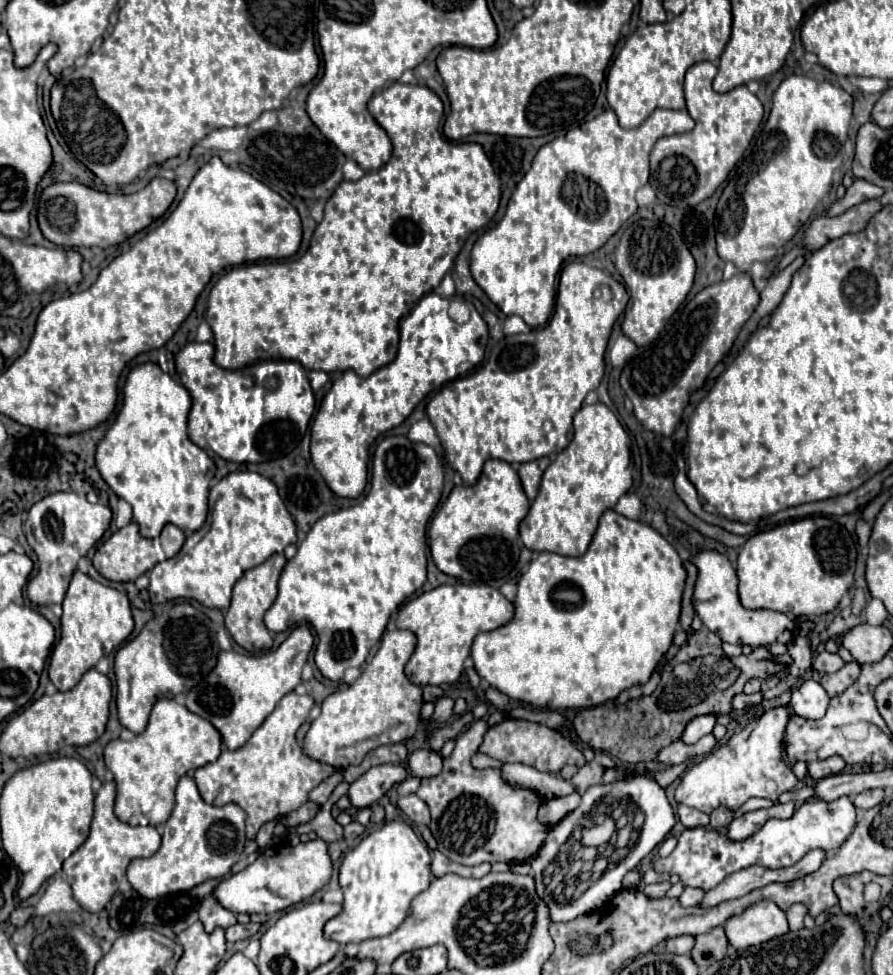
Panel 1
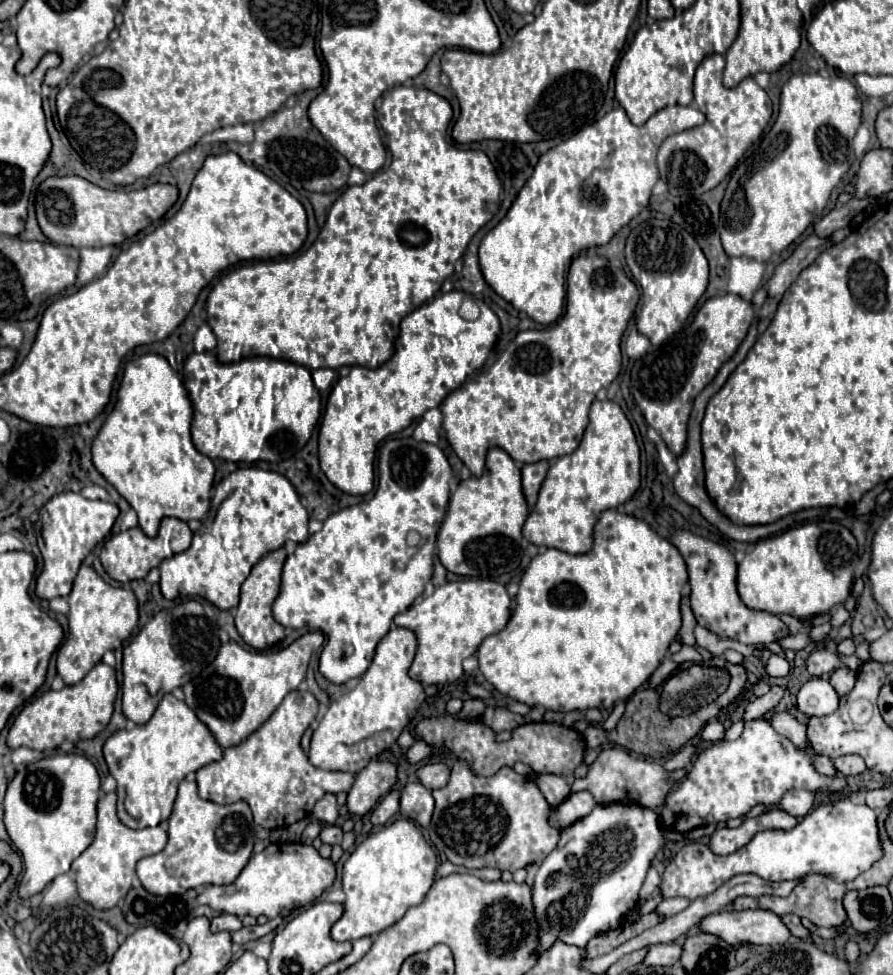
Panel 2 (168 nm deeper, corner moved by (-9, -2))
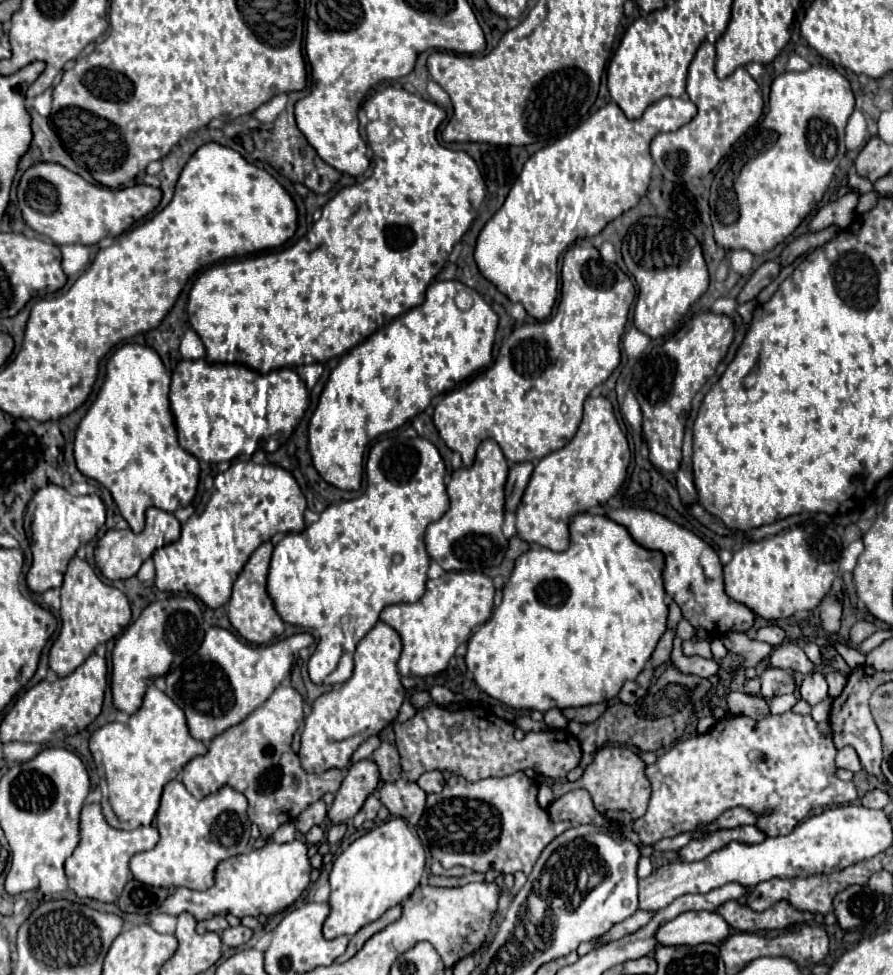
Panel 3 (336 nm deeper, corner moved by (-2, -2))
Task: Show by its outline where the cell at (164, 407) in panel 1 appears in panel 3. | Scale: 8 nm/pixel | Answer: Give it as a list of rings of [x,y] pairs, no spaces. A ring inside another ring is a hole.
[[[126,343],[108,359],[100,393],[76,429],[74,457],[78,469],[112,493],[134,533],[144,529],[146,509],[158,507],[174,513],[188,507],[198,489],[200,463],[178,443],[168,395],[170,373],[158,353]]]

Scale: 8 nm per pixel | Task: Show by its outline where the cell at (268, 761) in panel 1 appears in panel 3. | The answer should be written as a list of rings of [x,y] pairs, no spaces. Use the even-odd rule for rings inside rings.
[[[280,685],[270,699],[248,715],[242,723],[214,737],[208,753],[194,757],[182,771],[182,783],[196,797],[204,799],[224,785],[232,785],[248,799],[248,817],[260,827],[264,837],[270,837],[280,825],[294,821],[324,793],[336,793],[344,775],[338,769],[310,775],[302,769],[298,755],[292,751],[292,735],[304,721],[304,701],[290,685]]]

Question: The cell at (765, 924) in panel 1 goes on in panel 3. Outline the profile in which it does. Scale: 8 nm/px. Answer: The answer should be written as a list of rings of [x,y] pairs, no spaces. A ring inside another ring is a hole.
[[[686,911],[676,919],[664,923],[656,933],[660,945],[722,943],[726,937],[726,921],[720,915],[708,911]]]

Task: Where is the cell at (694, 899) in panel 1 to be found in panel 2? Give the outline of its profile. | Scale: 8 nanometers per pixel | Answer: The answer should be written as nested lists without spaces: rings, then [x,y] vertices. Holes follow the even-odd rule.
[[[675,897],[675,899],[663,899],[657,907],[655,907],[655,913],[661,915],[661,917],[671,917],[679,911],[683,911],[691,901],[689,899],[683,899],[683,897]]]

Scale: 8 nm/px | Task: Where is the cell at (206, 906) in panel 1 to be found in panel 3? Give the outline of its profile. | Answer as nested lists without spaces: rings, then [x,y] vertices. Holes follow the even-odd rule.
[[[216,915],[216,917],[212,917],[212,919],[206,919],[206,921],[204,921],[204,927],[206,927],[206,931],[222,933],[222,931],[228,927],[228,921],[226,921],[222,915]]]

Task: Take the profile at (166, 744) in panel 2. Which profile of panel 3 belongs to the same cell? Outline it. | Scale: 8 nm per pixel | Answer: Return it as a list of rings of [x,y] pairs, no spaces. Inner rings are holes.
[[[150,685],[142,707],[126,723],[106,723],[92,733],[90,751],[102,767],[104,817],[112,827],[130,831],[152,823],[164,785],[176,779],[192,757],[208,753],[208,747],[188,733],[184,711],[164,691]]]

